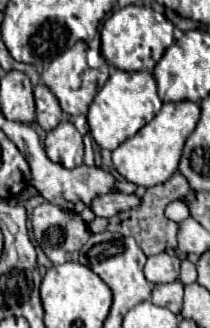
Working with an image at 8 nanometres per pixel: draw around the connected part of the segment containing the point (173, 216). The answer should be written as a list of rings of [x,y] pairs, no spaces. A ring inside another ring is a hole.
[[[173,200],[171,204],[167,204],[165,208],[165,216],[173,222],[179,222],[179,220],[185,220],[189,218],[189,206],[183,202],[183,200]]]

